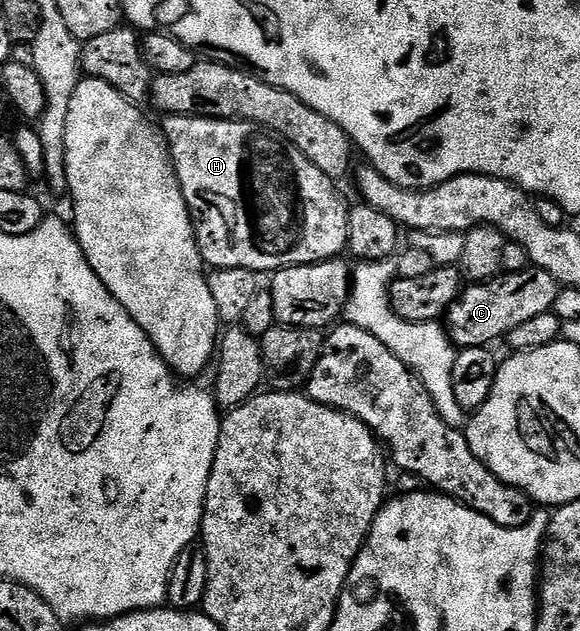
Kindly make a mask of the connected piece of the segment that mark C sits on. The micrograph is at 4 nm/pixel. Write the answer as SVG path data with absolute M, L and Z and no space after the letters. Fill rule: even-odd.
M533 265L522 271L499 273L486 283L475 283L459 290L444 314L444 330L455 348L489 348L497 339L505 340L512 329L532 317L549 315L560 290L552 273Z

